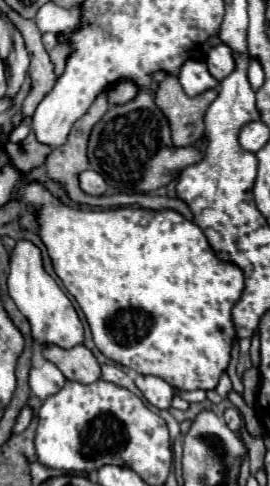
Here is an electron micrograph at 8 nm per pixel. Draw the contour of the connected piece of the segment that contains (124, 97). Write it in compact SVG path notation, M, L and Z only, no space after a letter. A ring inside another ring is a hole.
M123 82L123 84L115 84L111 88L111 104L125 104L129 102L133 96L137 94L137 88L129 82Z

